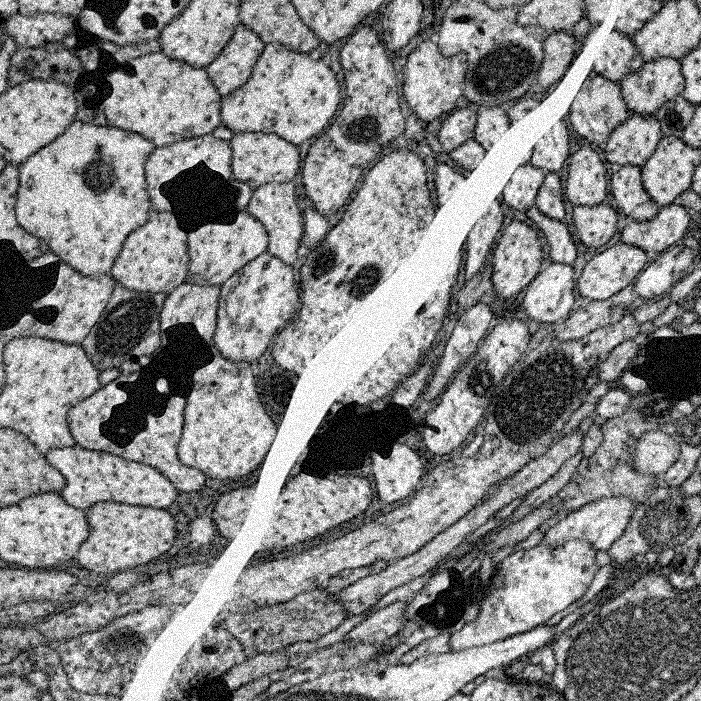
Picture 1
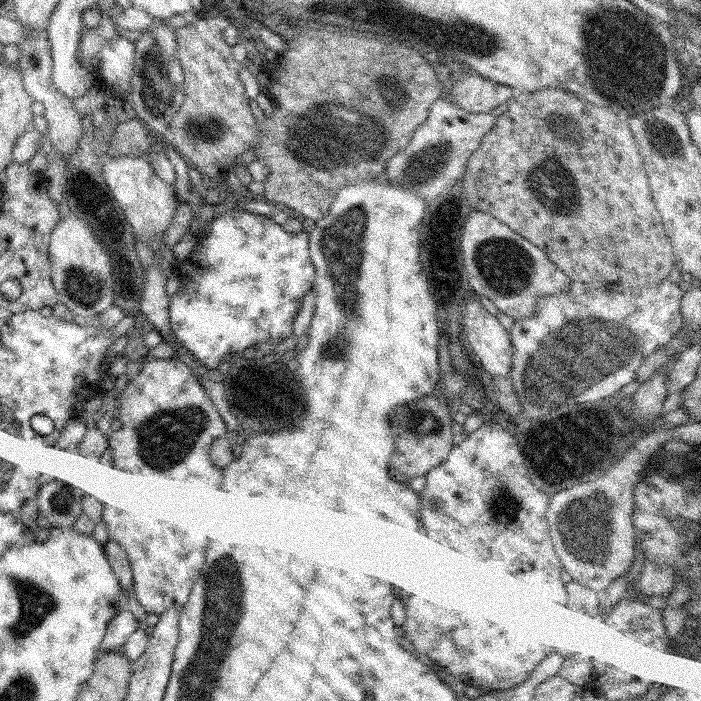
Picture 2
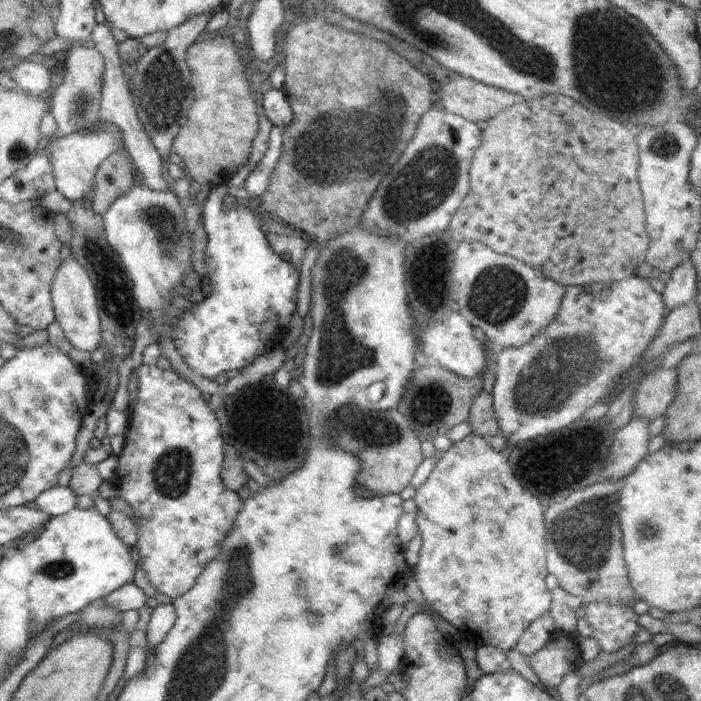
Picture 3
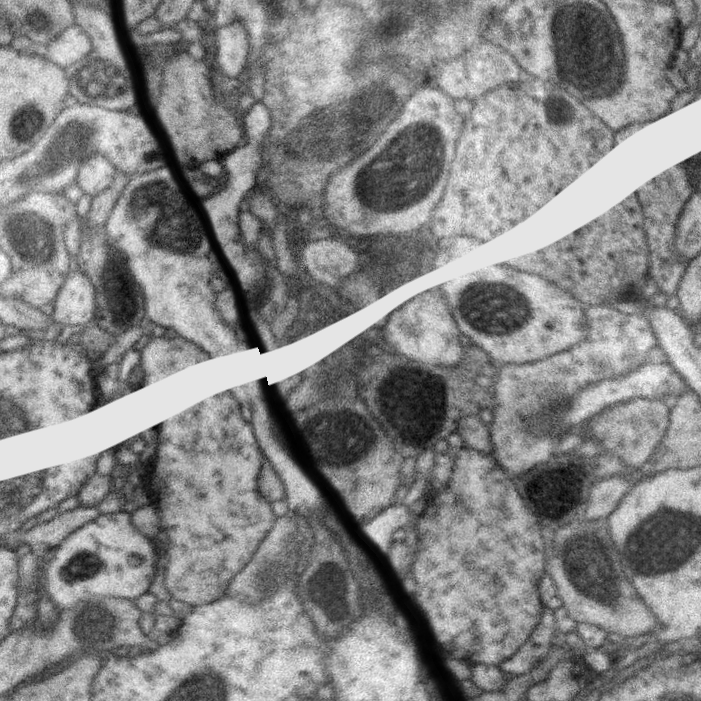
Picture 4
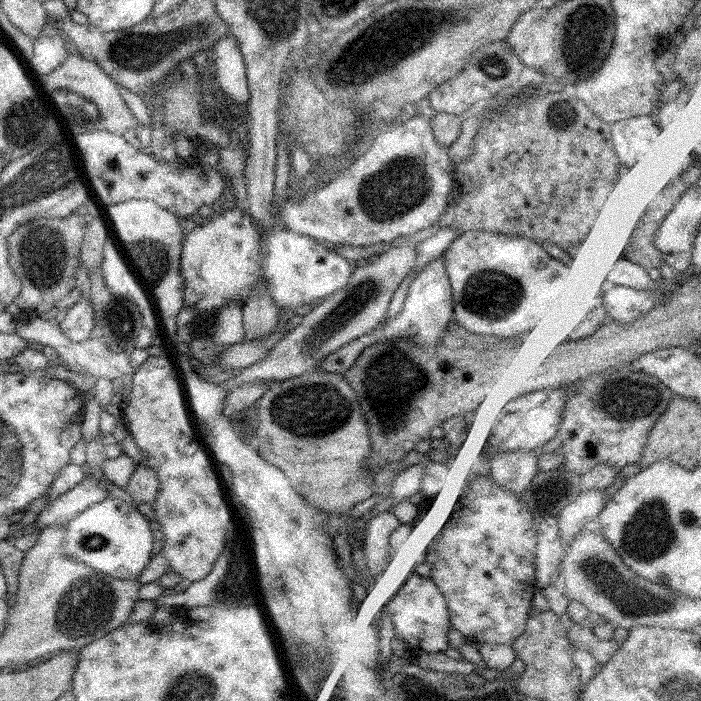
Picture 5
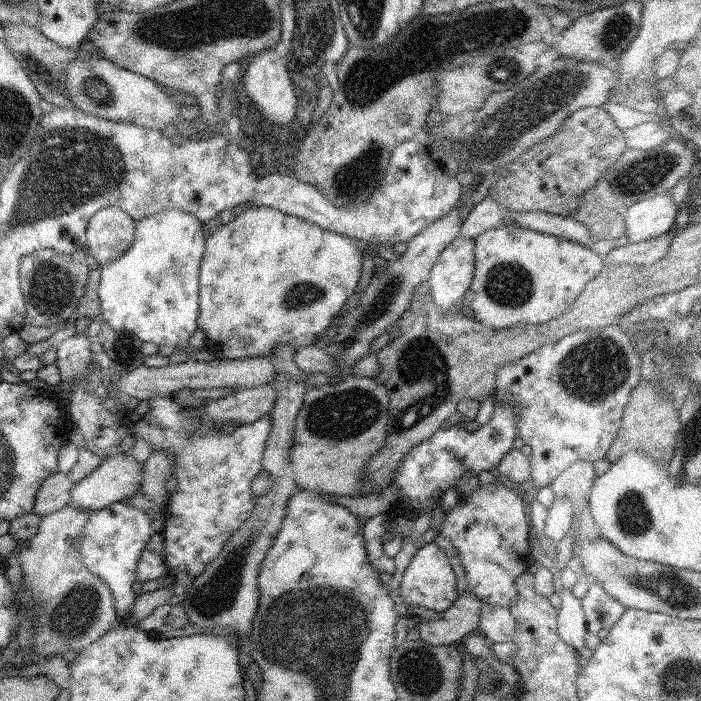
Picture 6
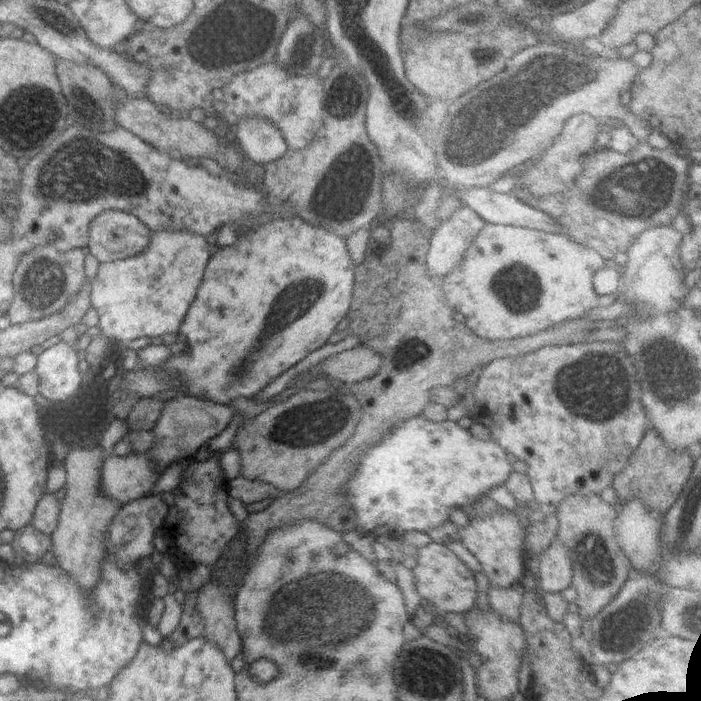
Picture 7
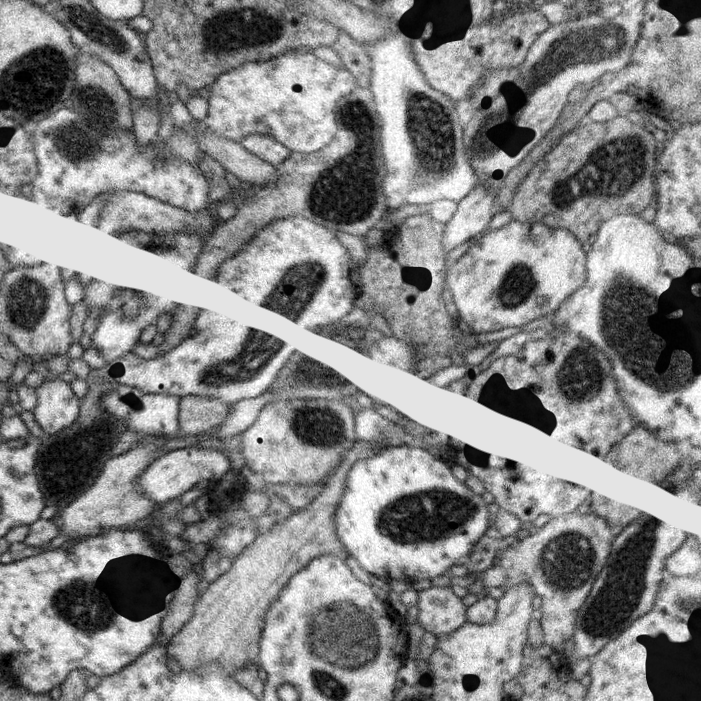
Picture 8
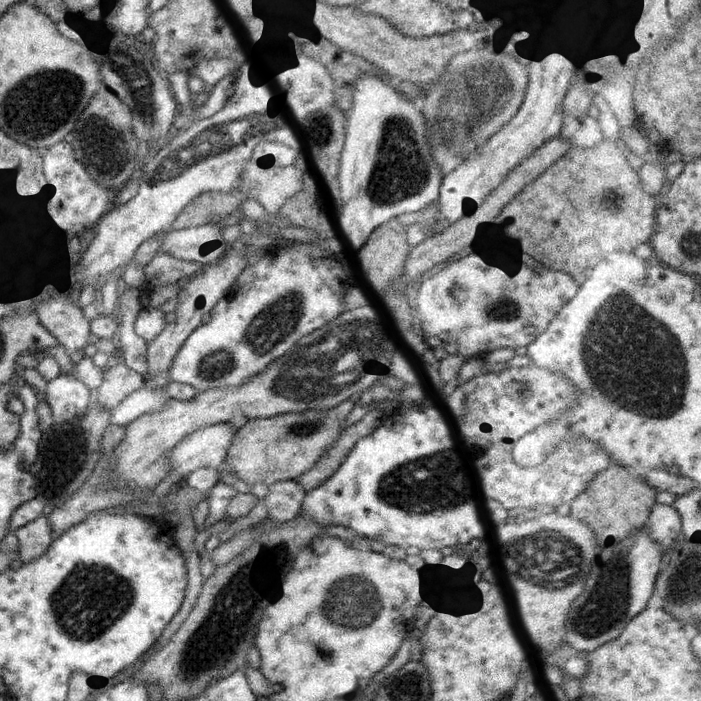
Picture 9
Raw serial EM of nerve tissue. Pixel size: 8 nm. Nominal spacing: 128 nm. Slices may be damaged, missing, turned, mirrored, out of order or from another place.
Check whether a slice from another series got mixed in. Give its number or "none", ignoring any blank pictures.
1

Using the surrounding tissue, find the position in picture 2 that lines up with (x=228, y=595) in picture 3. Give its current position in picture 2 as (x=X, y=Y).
(x=220, y=615)

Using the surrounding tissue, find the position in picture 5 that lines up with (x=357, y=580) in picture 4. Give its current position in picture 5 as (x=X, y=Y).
(x=306, y=585)

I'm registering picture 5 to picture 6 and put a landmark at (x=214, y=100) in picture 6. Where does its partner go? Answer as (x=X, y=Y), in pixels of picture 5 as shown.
(x=181, y=115)

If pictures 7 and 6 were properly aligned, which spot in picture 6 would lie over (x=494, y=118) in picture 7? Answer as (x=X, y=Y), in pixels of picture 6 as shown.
(x=506, y=124)

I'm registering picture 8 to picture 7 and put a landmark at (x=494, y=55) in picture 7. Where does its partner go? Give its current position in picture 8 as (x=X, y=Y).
(x=517, y=48)

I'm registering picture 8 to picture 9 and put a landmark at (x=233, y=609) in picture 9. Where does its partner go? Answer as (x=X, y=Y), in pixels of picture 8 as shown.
(x=236, y=624)

